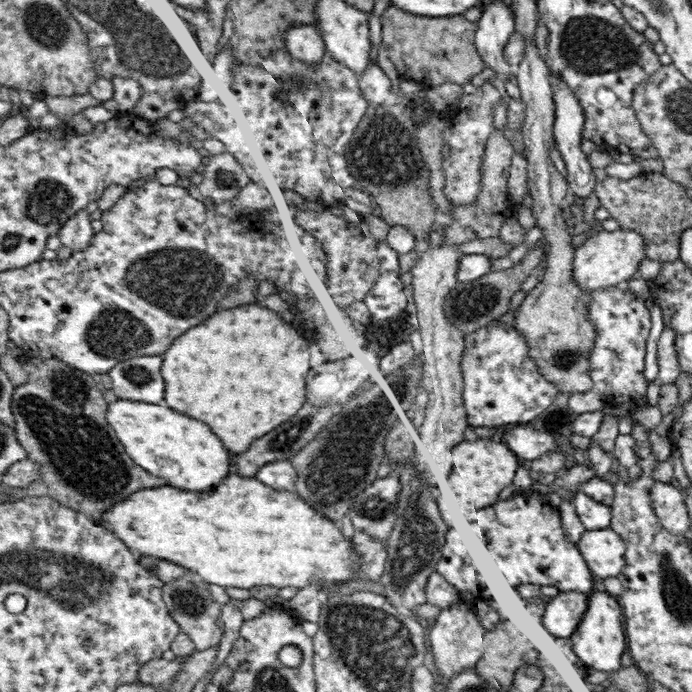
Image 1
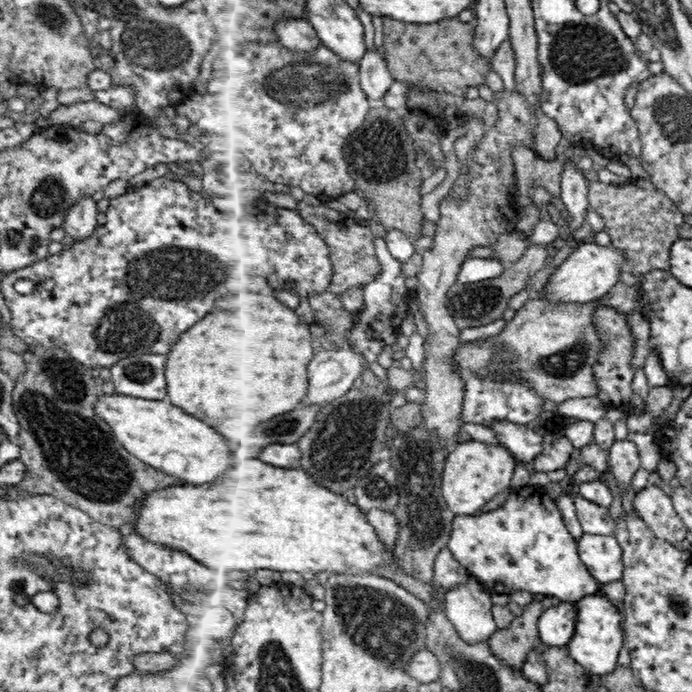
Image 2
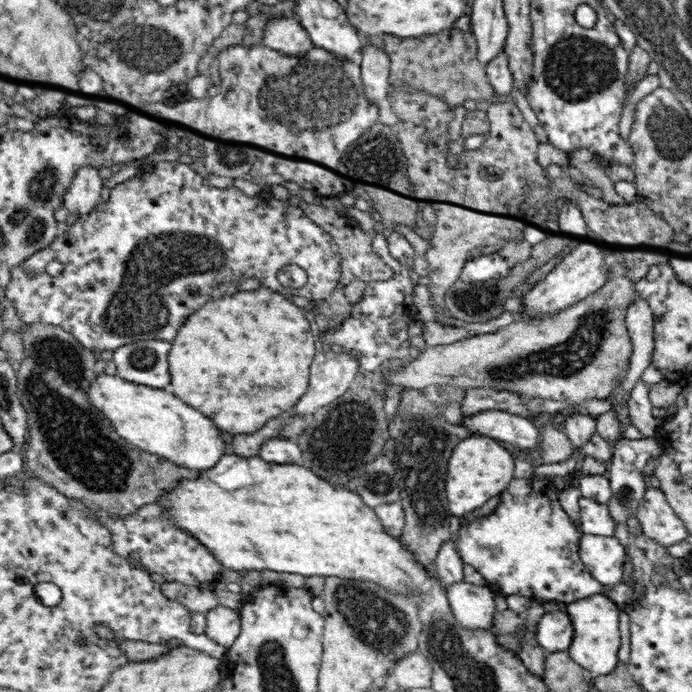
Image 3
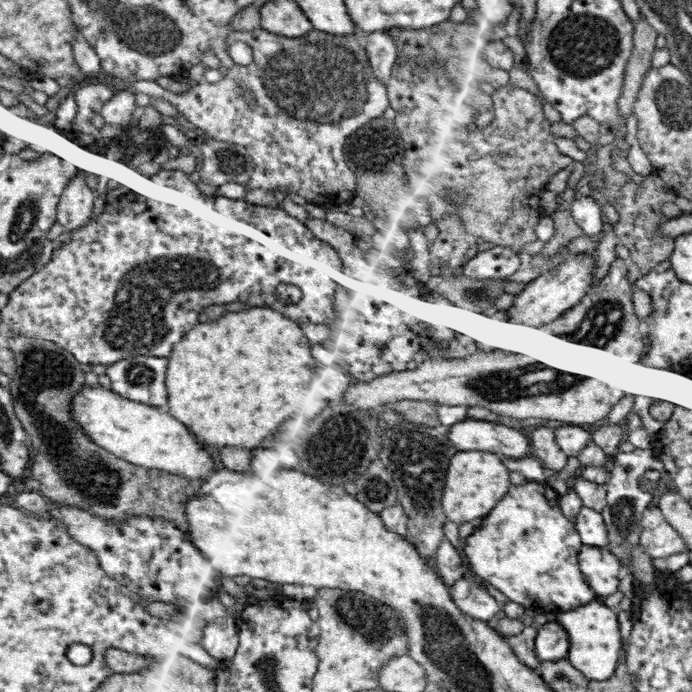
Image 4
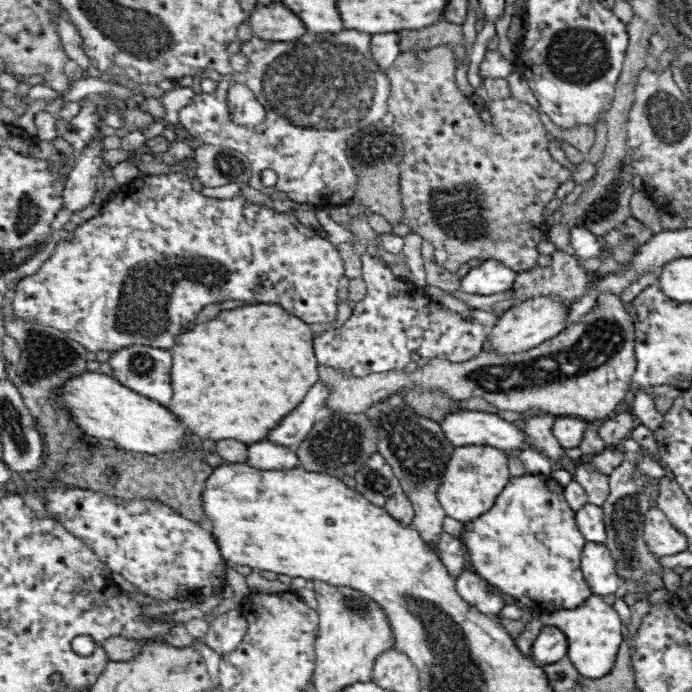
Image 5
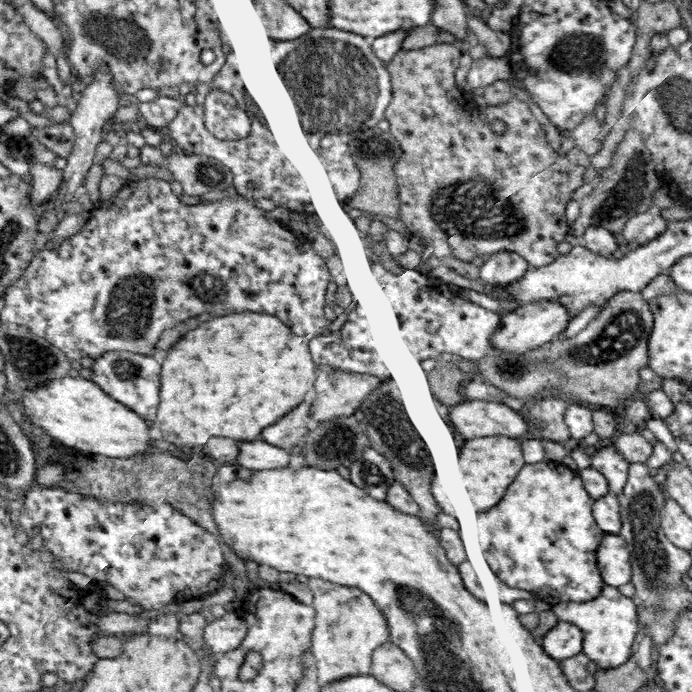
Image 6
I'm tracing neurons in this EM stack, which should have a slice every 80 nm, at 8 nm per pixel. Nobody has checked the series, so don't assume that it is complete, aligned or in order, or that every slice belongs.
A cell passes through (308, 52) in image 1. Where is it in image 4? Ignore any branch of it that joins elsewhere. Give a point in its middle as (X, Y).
(283, 16)

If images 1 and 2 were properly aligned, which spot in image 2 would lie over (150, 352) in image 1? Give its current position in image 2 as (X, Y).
(152, 349)

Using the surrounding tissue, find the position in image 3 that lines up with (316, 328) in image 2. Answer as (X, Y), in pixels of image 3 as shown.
(318, 324)

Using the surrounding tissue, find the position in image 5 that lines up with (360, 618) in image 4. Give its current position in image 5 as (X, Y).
(361, 614)

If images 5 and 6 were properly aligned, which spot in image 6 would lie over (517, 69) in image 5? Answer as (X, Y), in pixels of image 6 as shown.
(514, 73)

